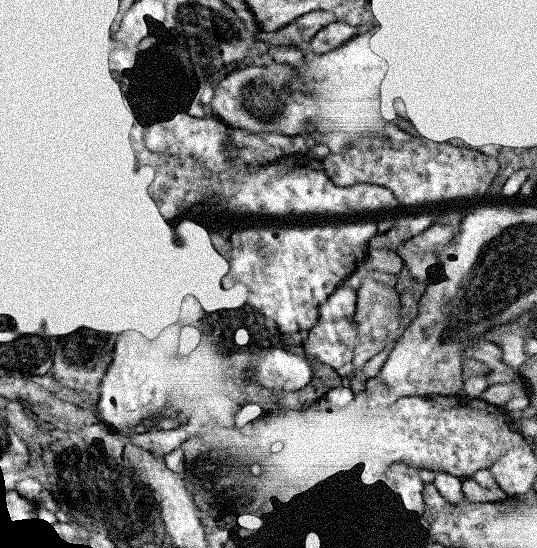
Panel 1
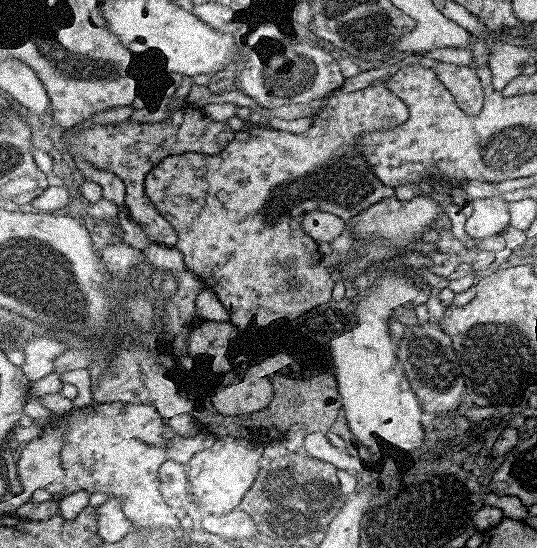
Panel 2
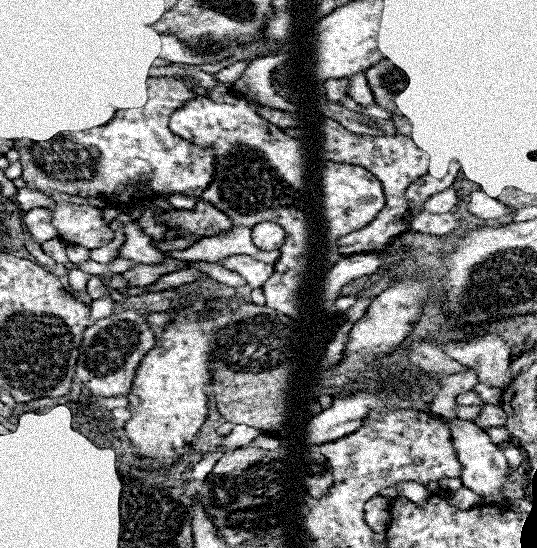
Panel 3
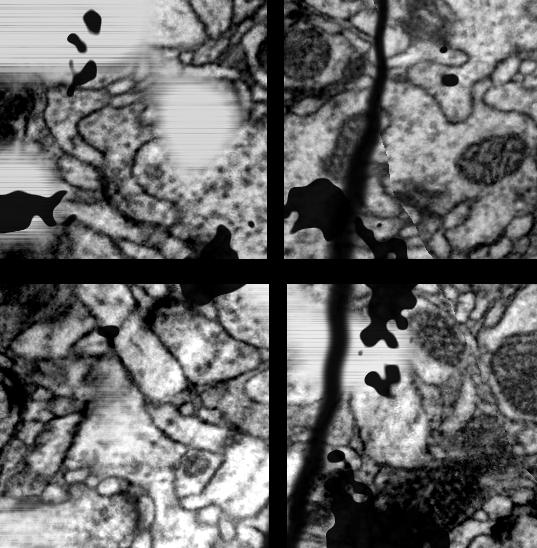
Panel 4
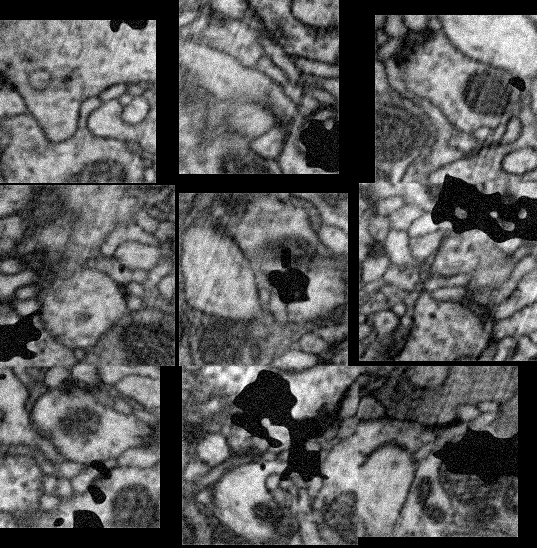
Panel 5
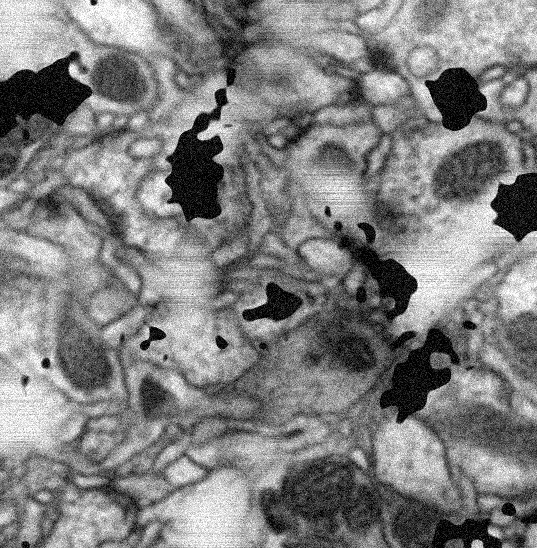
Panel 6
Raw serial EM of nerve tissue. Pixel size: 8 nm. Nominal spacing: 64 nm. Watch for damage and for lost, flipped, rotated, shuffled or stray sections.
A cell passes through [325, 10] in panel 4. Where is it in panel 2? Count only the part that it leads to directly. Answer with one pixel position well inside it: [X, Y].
[301, 12]

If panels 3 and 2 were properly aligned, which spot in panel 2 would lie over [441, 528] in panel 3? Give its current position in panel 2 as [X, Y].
[52, 537]

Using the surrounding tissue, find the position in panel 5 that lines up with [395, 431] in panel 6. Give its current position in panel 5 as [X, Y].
[206, 258]

